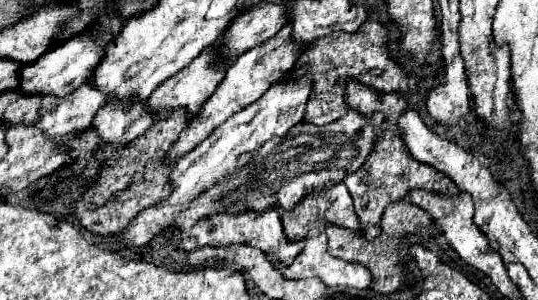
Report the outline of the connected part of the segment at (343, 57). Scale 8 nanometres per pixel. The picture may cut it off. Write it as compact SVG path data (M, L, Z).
M377 20L365 22L357 34L337 32L337 34L319 38L317 42L311 42L311 46L299 58L303 60L303 64L297 64L295 70L289 72L289 76L295 80L303 78L305 74L313 74L313 80L315 80L313 96L307 102L305 122L323 126L347 114L349 106L345 106L345 88L343 88L345 78L357 78L357 82L365 82L371 90L377 90L379 94L417 92L421 78L407 76L407 70L401 68L391 58L387 44L389 44L389 30Z

